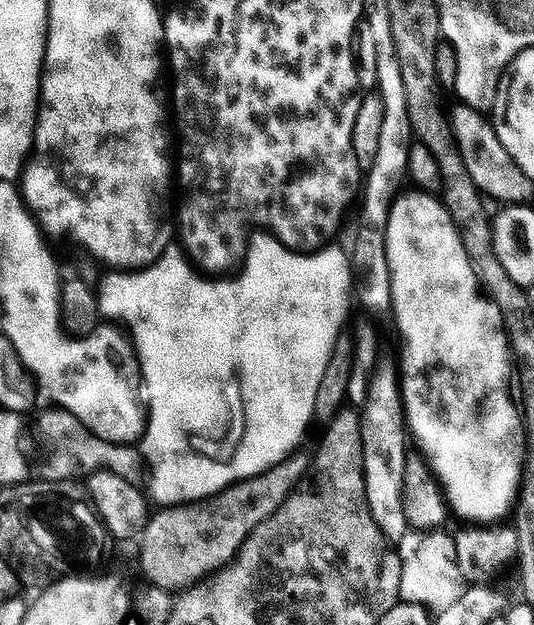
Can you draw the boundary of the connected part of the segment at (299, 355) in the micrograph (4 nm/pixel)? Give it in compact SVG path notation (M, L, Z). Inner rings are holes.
M254 232L248 239L246 256L240 269L233 276L226 276L221 280L211 280L192 268L185 253L174 244L167 246L162 257L154 261L151 266L144 266L137 272L106 272L110 274L103 276L102 287L99 285L96 290L98 313L103 319L110 318L106 320L123 318L126 321L125 329L138 355L140 382L144 387L144 405L147 409L146 431L140 439L140 449L149 468L148 480L150 478L151 482L148 494L153 501L155 498L158 504L167 507L213 498L233 482L242 482L245 478L254 478L257 474L273 469L301 447L298 445L301 444L306 429L312 426L320 376L324 376L324 370L328 368L328 360L332 356L338 335L343 333L345 326L342 325L345 324L346 313L350 310L350 298L352 302L350 259L345 249L341 250L334 245L330 244L313 252L299 252L290 250L273 234Z

